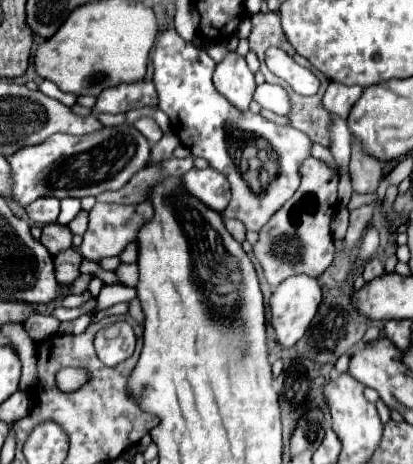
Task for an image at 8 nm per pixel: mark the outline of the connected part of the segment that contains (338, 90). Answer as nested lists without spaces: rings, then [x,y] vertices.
[[[331,82],[325,96],[323,96],[323,104],[329,112],[347,118],[349,110],[353,108],[353,104],[359,100],[363,88],[361,86],[347,86],[347,84],[337,84]]]

